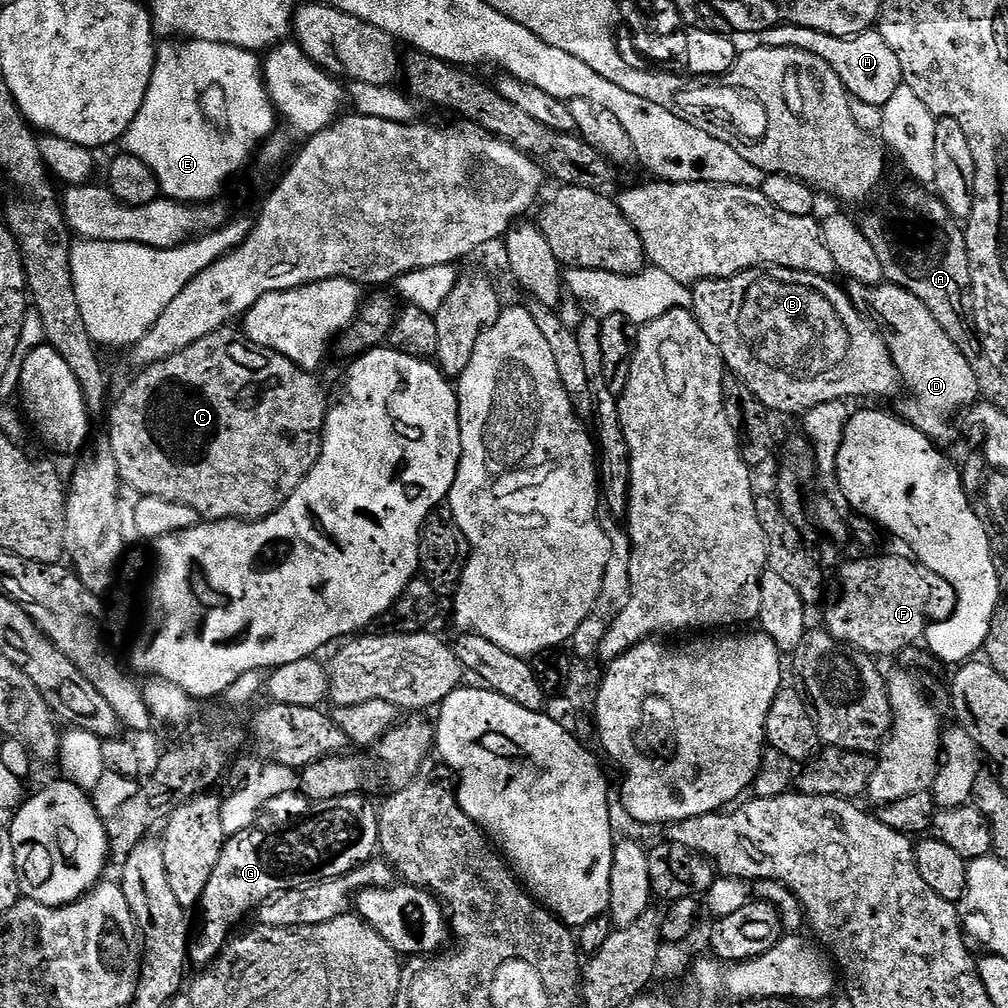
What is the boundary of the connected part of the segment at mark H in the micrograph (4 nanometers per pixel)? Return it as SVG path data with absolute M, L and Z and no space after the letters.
M783 23L759 33L758 40L761 45L773 50L793 48L797 54L809 52L822 58L838 74L838 78L842 78L849 97L856 99L857 96L862 103L869 104L875 110L883 109L884 104L894 98L894 92L904 83L904 71L898 62L898 54L894 54L878 30L862 32L859 36L831 36L801 24Z

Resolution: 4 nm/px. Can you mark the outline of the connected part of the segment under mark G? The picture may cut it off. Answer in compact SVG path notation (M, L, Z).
M357 794L334 798L323 805L324 812L274 834L249 830L227 837L218 866L198 905L204 921L200 933L191 937L189 961L193 965L204 964L200 966L215 964L220 953L229 947L232 927L242 923L251 912L253 915L273 896L344 876L369 863L380 846L380 814L377 805L372 805L366 797Z

